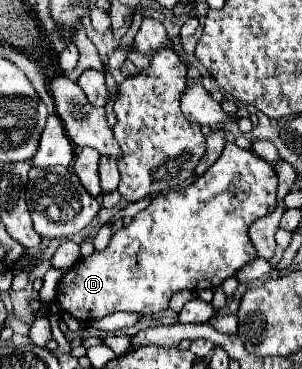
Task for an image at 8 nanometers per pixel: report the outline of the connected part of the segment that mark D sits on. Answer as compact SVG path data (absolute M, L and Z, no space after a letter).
M226 143L218 161L186 189L156 195L150 205L140 211L128 225L118 229L106 251L74 263L62 277L56 291L56 303L80 321L102 319L116 311L130 311L138 315L154 315L168 309L170 297L182 289L214 289L222 281L234 277L244 265L252 263L258 253L248 237L248 227L274 211L276 207L278 175L272 163L264 161L250 149L240 149L236 143Z

